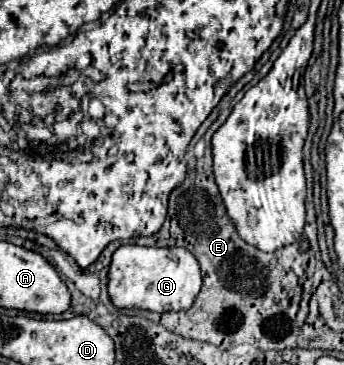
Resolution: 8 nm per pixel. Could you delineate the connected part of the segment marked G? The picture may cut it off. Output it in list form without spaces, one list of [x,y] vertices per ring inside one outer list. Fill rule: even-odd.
[[[138,244],[120,246],[110,264],[108,294],[118,308],[142,308],[152,312],[188,310],[202,288],[198,260],[186,248],[148,248]]]

